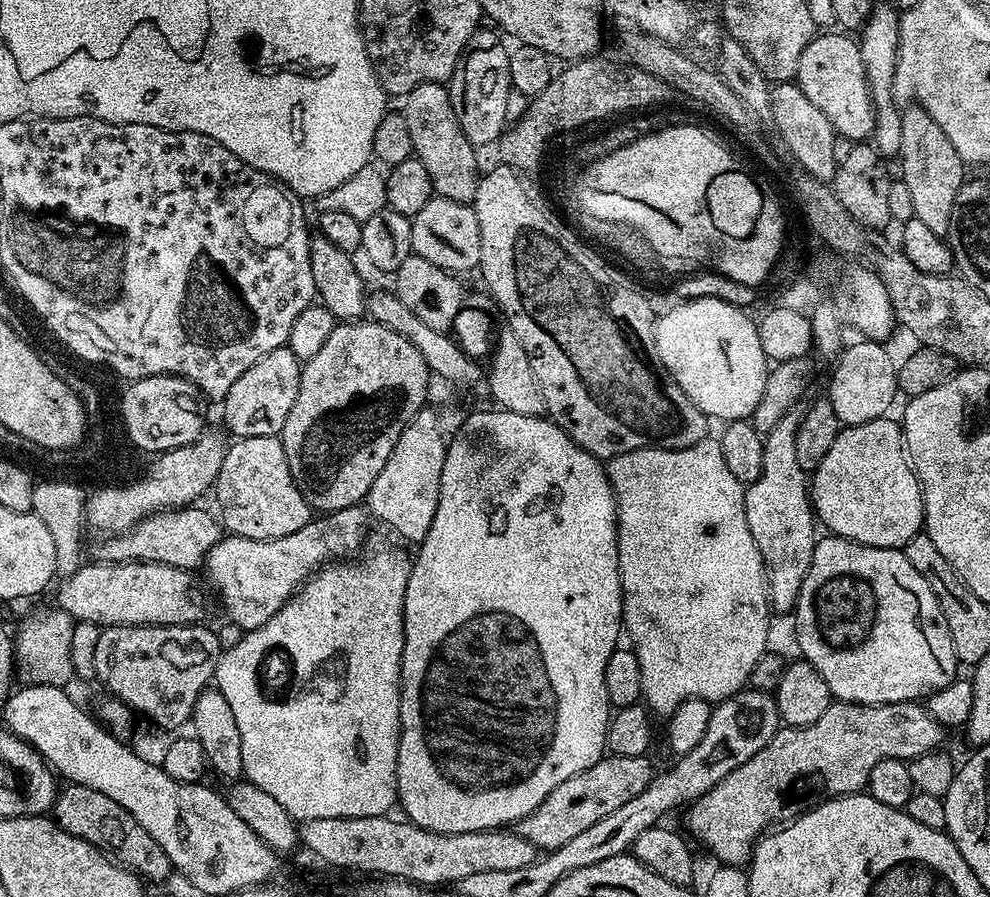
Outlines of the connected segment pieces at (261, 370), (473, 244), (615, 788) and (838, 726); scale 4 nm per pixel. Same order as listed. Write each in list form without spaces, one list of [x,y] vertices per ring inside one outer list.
[[[287,346],[270,350],[230,390],[224,395],[224,424],[233,433],[233,437],[242,436],[279,436],[286,426],[286,418],[294,407],[294,398],[298,398],[298,382],[302,361]]]
[[[433,195],[432,200],[426,202],[426,206],[422,206],[422,210],[418,210],[416,216],[411,217],[411,221],[412,251],[415,255],[426,258],[426,262],[434,262],[434,266],[445,268],[447,272],[453,274],[468,272],[471,268],[473,271],[479,265],[482,254],[482,234],[478,234],[478,218],[471,204],[454,202],[450,198]]]
[[[605,755],[594,766],[576,772],[566,782],[558,782],[550,794],[526,818],[517,820],[514,830],[522,838],[534,845],[538,850],[551,850],[570,842],[581,830],[594,826],[606,814],[618,810],[618,806],[630,802],[630,798],[638,798],[642,790],[652,781],[654,769],[647,755],[613,756]]]
[[[915,700],[897,704],[846,704],[833,702],[810,726],[790,728],[781,726],[738,770],[730,770],[722,782],[718,782],[702,798],[687,805],[688,828],[692,831],[693,841],[701,840],[724,866],[744,866],[752,859],[752,850],[756,841],[765,835],[773,826],[783,825],[796,819],[801,812],[815,808],[823,800],[832,800],[836,796],[860,794],[867,789],[870,770],[878,766],[880,760],[894,758],[905,762],[918,758],[927,752],[935,752],[946,735],[945,729],[928,712],[923,703]]]

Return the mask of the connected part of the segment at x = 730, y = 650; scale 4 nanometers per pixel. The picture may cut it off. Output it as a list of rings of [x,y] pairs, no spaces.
[[[706,438],[702,442],[698,442],[689,448],[639,448],[638,450],[630,450],[621,456],[613,456],[607,461],[606,471],[608,480],[612,484],[612,492],[616,496],[616,533],[618,534],[618,566],[620,567],[620,585],[622,586],[622,602],[624,603],[624,614],[622,617],[622,628],[632,639],[631,647],[634,649],[638,666],[641,667],[641,690],[643,692],[642,700],[645,705],[657,717],[668,718],[672,712],[678,710],[678,706],[686,702],[687,699],[704,699],[709,702],[719,702],[725,700],[727,696],[734,695],[735,692],[741,691],[751,681],[752,671],[758,662],[758,658],[762,658],[762,654],[769,651],[768,644],[768,627],[772,624],[774,613],[768,603],[768,579],[764,573],[764,559],[758,550],[758,542],[754,542],[754,534],[750,534],[750,526],[746,526],[746,506],[744,505],[744,489],[745,485],[738,482],[738,478],[734,478],[734,474],[730,474],[730,466],[726,464],[726,458],[722,456],[722,446],[719,439]]]

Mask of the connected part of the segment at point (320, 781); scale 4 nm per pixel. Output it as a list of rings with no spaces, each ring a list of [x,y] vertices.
[[[376,548],[373,552],[366,552],[359,558],[348,558],[343,562],[329,562],[320,571],[312,573],[312,576],[304,581],[298,591],[286,601],[282,606],[282,610],[278,610],[278,614],[274,614],[274,618],[270,618],[270,622],[258,626],[252,632],[244,632],[237,644],[232,644],[229,648],[227,645],[221,651],[220,660],[216,664],[215,687],[222,694],[222,698],[226,698],[230,711],[234,714],[234,722],[238,722],[238,734],[242,734],[242,766],[244,767],[244,776],[248,783],[258,786],[262,790],[266,790],[266,794],[272,795],[278,802],[278,806],[286,809],[289,816],[296,822],[313,820],[314,818],[370,818],[371,816],[387,816],[393,811],[391,808],[395,809],[398,804],[396,767],[398,766],[398,742],[400,741],[400,655],[404,645],[404,595],[406,594],[406,582],[410,578],[412,560],[408,558],[400,560],[404,556],[404,552],[400,548]]]

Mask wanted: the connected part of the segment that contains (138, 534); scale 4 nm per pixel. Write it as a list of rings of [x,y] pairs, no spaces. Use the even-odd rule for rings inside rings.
[[[189,506],[167,512],[156,512],[137,522],[128,532],[107,541],[103,559],[108,562],[122,560],[149,560],[169,564],[175,568],[196,570],[207,561],[210,550],[222,538],[222,525],[201,506]]]

